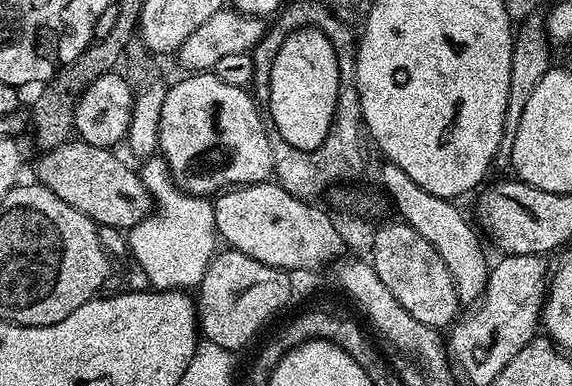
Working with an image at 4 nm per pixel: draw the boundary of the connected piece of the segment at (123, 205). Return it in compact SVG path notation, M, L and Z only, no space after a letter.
M69 140L60 147L47 149L41 155L36 178L67 205L82 210L99 227L127 230L151 215L152 198L139 173L116 154L113 149Z

